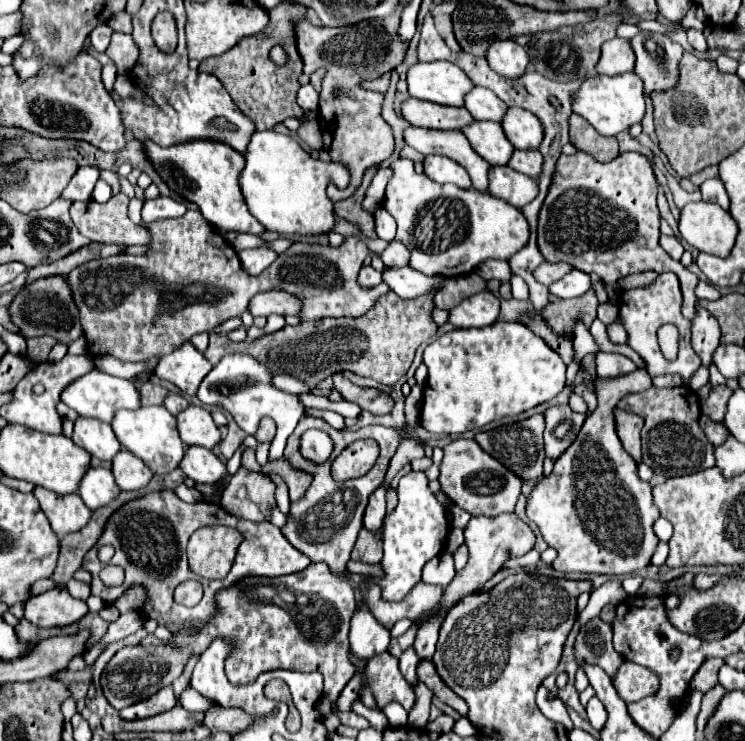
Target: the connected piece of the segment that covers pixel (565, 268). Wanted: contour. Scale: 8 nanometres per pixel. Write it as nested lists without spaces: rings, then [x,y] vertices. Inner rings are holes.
[[[544,262],[544,264],[540,264],[540,268],[536,268],[534,276],[536,276],[536,280],[538,280],[538,282],[542,282],[542,284],[550,286],[552,282],[560,280],[562,276],[566,276],[566,274],[568,274],[568,272],[572,272],[572,270],[574,270],[574,268],[572,268],[570,264],[566,264],[566,262],[558,262],[558,264]]]

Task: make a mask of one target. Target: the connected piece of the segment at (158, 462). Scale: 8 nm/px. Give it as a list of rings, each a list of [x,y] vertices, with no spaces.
[[[142,406],[138,410],[120,410],[112,420],[112,428],[120,444],[134,456],[144,460],[144,464],[154,474],[168,474],[176,470],[188,450],[188,446],[178,436],[176,418],[164,406]]]

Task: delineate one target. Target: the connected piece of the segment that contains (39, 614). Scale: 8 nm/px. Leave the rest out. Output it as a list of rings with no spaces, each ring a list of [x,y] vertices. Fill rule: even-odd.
[[[54,588],[44,594],[32,596],[28,604],[24,604],[24,618],[40,628],[74,624],[84,617],[86,612],[86,602],[72,598],[66,588]]]

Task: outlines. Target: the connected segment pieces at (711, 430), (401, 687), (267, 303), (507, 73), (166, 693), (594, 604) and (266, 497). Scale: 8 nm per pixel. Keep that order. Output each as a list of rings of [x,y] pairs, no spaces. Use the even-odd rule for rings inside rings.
[[[706,414],[700,416],[700,426],[704,428],[704,434],[706,434],[706,438],[712,442],[712,446],[720,446],[720,444],[726,440],[726,436],[728,436],[726,426],[720,424],[720,422],[710,420]]]
[[[384,652],[384,656],[376,656],[376,660],[368,660],[364,672],[356,672],[354,678],[346,684],[344,692],[337,700],[337,708],[341,712],[350,712],[352,704],[360,700],[362,686],[368,686],[374,694],[376,704],[382,708],[388,700],[398,700],[406,712],[410,712],[416,704],[416,694],[404,676],[398,670],[398,660]]]
[[[272,290],[272,292],[262,292],[260,296],[254,296],[250,300],[248,310],[252,312],[252,316],[270,316],[270,314],[288,316],[288,314],[300,314],[302,302],[300,298],[288,292]]]
[[[512,40],[496,42],[490,50],[486,60],[490,62],[490,68],[496,70],[500,76],[516,80],[526,74],[526,68],[530,64],[530,56],[522,46],[518,46]]]
[[[166,686],[160,692],[156,692],[154,696],[150,696],[148,700],[142,700],[142,702],[136,702],[136,704],[132,704],[128,708],[122,708],[120,718],[124,718],[124,720],[148,718],[148,716],[160,714],[160,712],[166,712],[166,710],[170,710],[174,706],[176,706],[174,690],[172,690],[172,686]]]
[[[608,580],[606,584],[602,584],[600,588],[596,588],[592,594],[590,594],[590,602],[588,606],[578,612],[578,624],[584,626],[588,624],[592,618],[596,618],[602,610],[604,604],[620,604],[622,600],[626,598],[626,592],[622,588],[622,584],[618,580]]]
[[[244,466],[228,480],[220,506],[242,520],[256,524],[268,522],[272,508],[276,508],[276,484],[264,472],[250,472]]]

